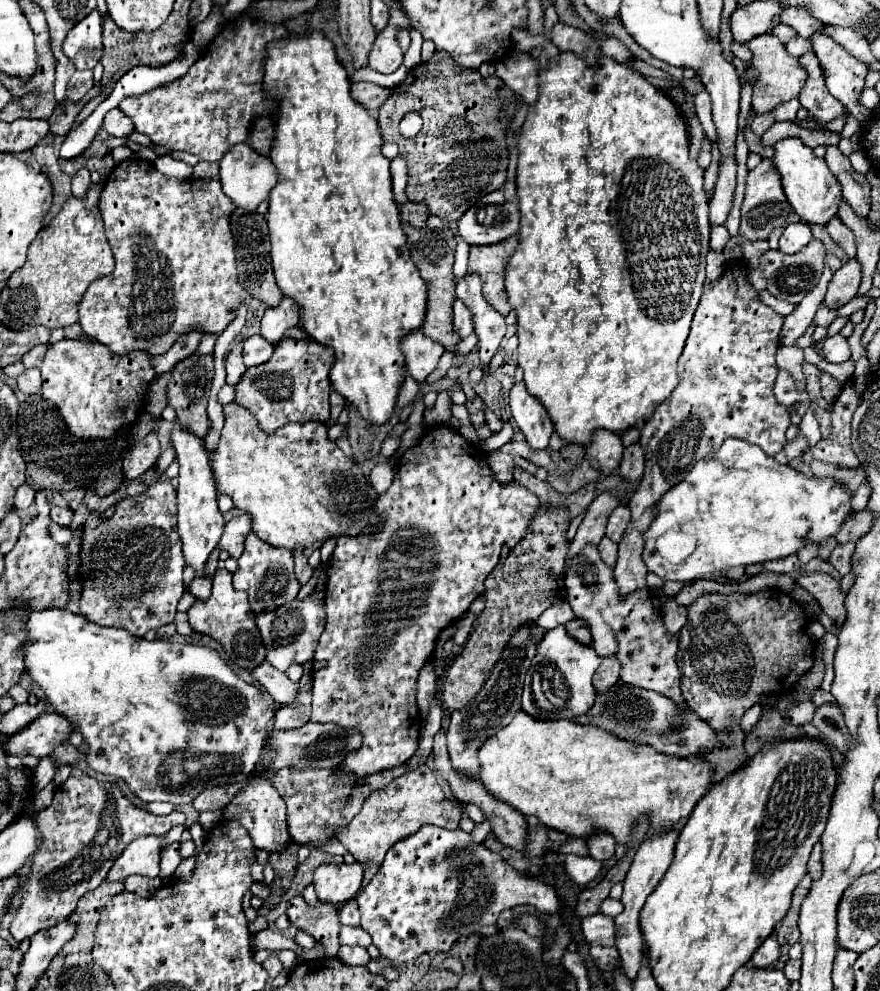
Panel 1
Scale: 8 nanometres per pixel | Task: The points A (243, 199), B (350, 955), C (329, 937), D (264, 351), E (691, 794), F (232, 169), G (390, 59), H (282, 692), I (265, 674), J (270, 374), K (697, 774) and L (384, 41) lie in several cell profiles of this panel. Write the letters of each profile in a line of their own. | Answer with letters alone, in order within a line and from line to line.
A F
B
C
D
E K
G L
H I
J

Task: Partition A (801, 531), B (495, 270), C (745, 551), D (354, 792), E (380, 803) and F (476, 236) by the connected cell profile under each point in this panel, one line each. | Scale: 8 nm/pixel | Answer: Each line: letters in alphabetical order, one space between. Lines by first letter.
A C
B
D
E
F

